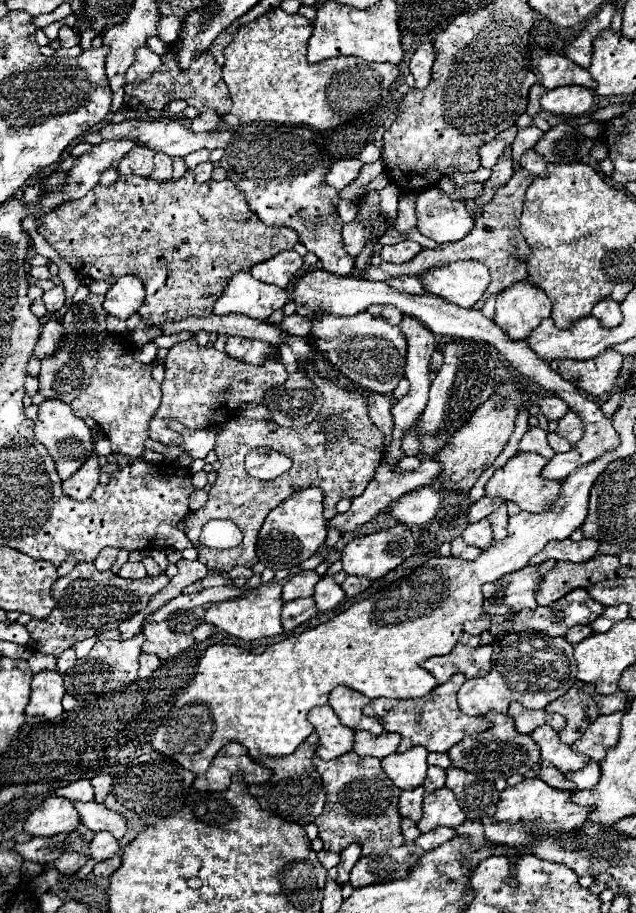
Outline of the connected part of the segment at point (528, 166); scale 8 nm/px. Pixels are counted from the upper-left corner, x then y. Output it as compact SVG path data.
M534 148L532 150L526 150L522 154L520 164L522 164L524 170L528 170L534 176L546 176L546 162L544 162L544 158Z

